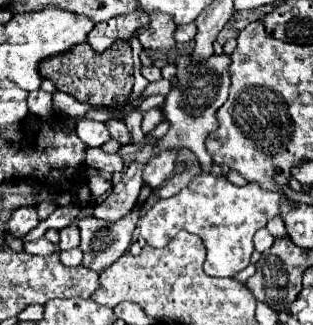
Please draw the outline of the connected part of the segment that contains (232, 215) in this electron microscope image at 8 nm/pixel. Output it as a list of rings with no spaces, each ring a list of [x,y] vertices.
[[[201,172],[179,194],[157,200],[139,220],[139,230],[145,242],[153,248],[165,248],[181,230],[199,236],[207,248],[205,274],[215,278],[233,278],[249,266],[251,254],[255,252],[253,234],[259,228],[265,228],[271,218],[281,214],[279,202],[283,202],[279,192],[269,192],[257,182],[249,182],[239,188],[231,184],[227,176]]]

